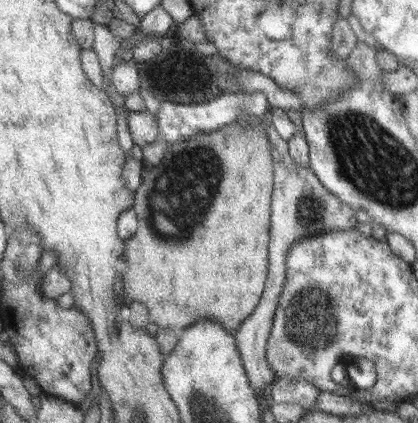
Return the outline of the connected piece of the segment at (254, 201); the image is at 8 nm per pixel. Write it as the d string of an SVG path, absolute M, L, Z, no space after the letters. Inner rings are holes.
M234 123L234 124L231 124L231 125L230 125L230 126L229 126L229 128L225 128L225 127L223 127L223 128L222 128L222 129L220 129L220 130L217 130L217 131L213 131L213 132L208 132L208 133L199 133L199 134L195 134L195 135L193 135L193 136L190 136L190 137L189 137L189 138L188 138L188 139L187 139L187 140L183 140L183 141L178 141L178 142L177 142L177 141L175 141L175 143L174 143L174 144L173 144L173 145L170 145L170 146L167 146L167 148L166 148L166 149L165 149L165 152L164 152L164 158L163 158L163 159L162 159L162 160L161 160L161 163L160 163L160 164L159 164L159 165L155 165L155 166L150 166L150 167L147 167L147 169L146 169L146 170L145 170L145 172L144 172L144 173L143 173L143 180L142 180L142 181L141 181L141 184L140 184L140 185L139 185L139 188L137 188L137 190L136 190L136 191L135 191L135 198L134 198L134 208L133 208L133 209L134 209L134 210L135 210L135 212L136 212L136 214L137 214L137 219L138 219L138 220L139 220L139 222L140 222L140 224L139 224L139 225L138 225L138 226L137 226L137 232L136 232L136 233L135 233L135 234L134 234L134 235L133 235L133 236L131 236L131 237L129 237L129 238L128 238L128 239L127 239L127 242L126 242L126 255L125 255L125 256L124 256L124 262L125 262L125 267L124 267L124 271L123 271L123 273L122 273L122 276L123 276L123 280L122 280L122 281L123 281L123 284L124 284L124 290L125 290L125 296L124 296L124 300L125 300L125 302L132 302L132 301L139 301L139 302L142 302L142 303L143 303L143 304L145 304L145 306L147 306L147 308L148 308L148 311L149 311L149 312L150 312L150 316L151 316L151 320L150 320L150 321L151 321L151 322L154 322L154 323L155 323L155 324L157 324L157 325L158 325L158 326L159 326L159 327L163 327L163 328L167 328L167 327L169 327L169 328L172 328L172 329L181 329L181 330L183 330L183 329L186 329L186 328L187 328L187 327L190 327L190 326L191 326L191 325L192 325L192 324L195 324L195 323L197 323L197 322L198 322L198 320L201 320L201 319L213 319L213 320L216 320L216 321L219 321L219 322L220 322L220 323L221 323L221 324L222 324L222 325L223 325L223 326L224 326L224 327L225 327L225 328L226 328L226 329L227 329L227 330L228 330L228 331L229 331L229 332L231 332L231 333L233 333L233 332L235 332L235 331L237 331L237 330L238 330L238 328L239 328L239 326L241 326L241 324L242 324L242 323L243 323L243 322L244 322L244 321L245 321L245 320L247 320L247 318L249 318L249 317L250 317L250 316L251 316L251 315L252 315L252 314L253 314L253 312L254 312L254 310L255 310L255 307L257 307L257 306L258 306L258 304L259 304L259 303L260 303L260 300L261 300L261 298L262 298L262 292L263 292L263 291L264 291L264 290L263 290L263 284L266 284L266 282L265 282L265 278L267 278L267 244L269 244L269 218L271 218L271 199L272 199L272 196L273 196L273 191L274 191L274 170L273 170L273 158L271 158L271 146L269 146L269 140L268 140L268 134L267 134L267 131L266 131L266 130L263 130L263 128L259 128L259 126L253 126L253 128L243 128L243 126L239 126L239 124L235 124L235 123ZM161 222L165 222L165 224L167 224L167 222L169 222L169 224L171 224L171 222L173 222L173 224L175 224L175 226L177 226L177 232L163 232L163 230L161 230L161 228L159 228L159 226L161 226Z

